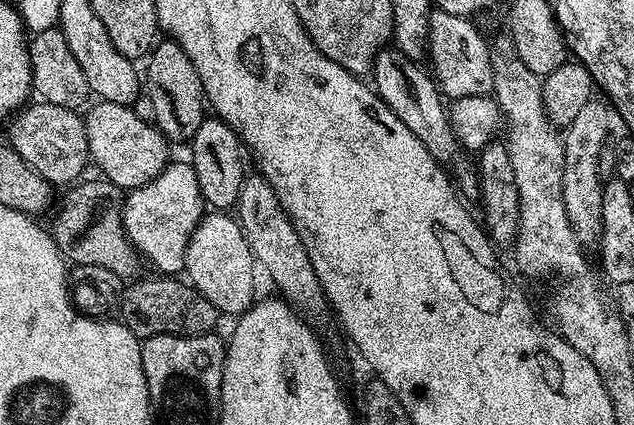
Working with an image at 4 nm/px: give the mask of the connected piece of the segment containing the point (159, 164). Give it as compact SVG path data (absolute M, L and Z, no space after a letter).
M98 101L85 110L84 120L90 161L98 164L102 172L99 174L105 180L111 181L123 191L142 189L152 183L152 179L156 179L156 175L160 175L160 171L164 171L171 160L171 146L165 135L158 130L157 125L140 119L129 105Z

